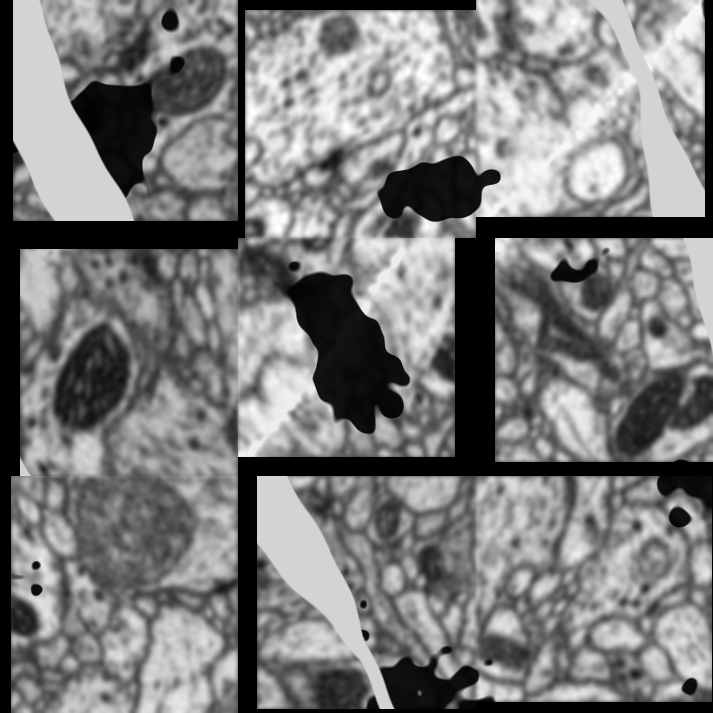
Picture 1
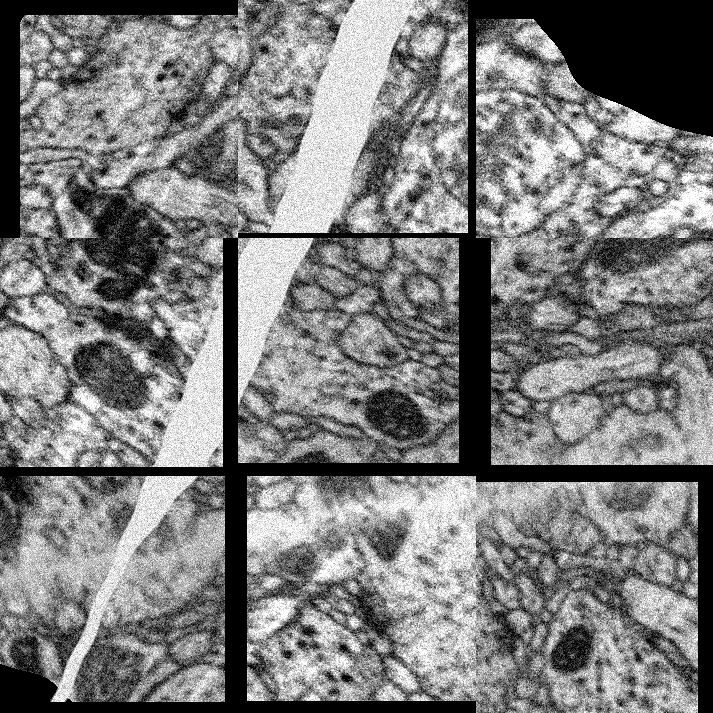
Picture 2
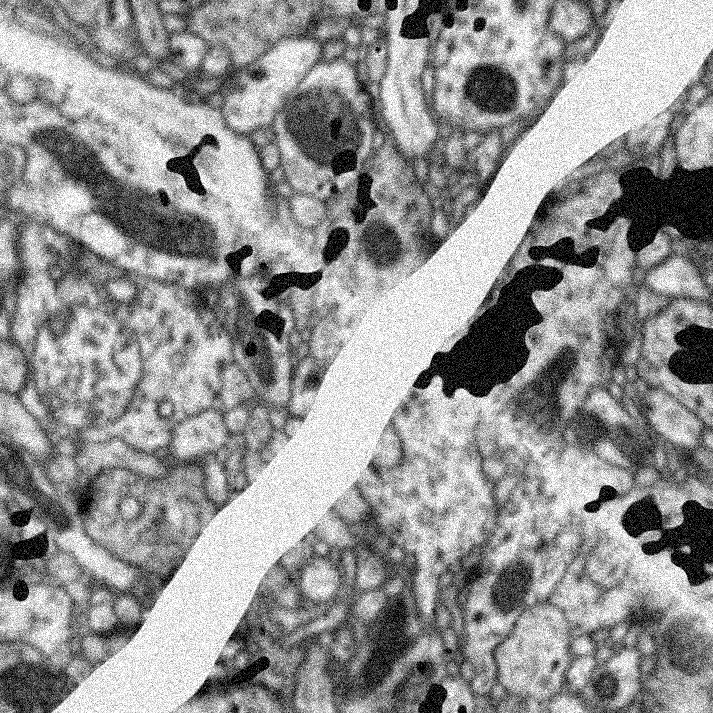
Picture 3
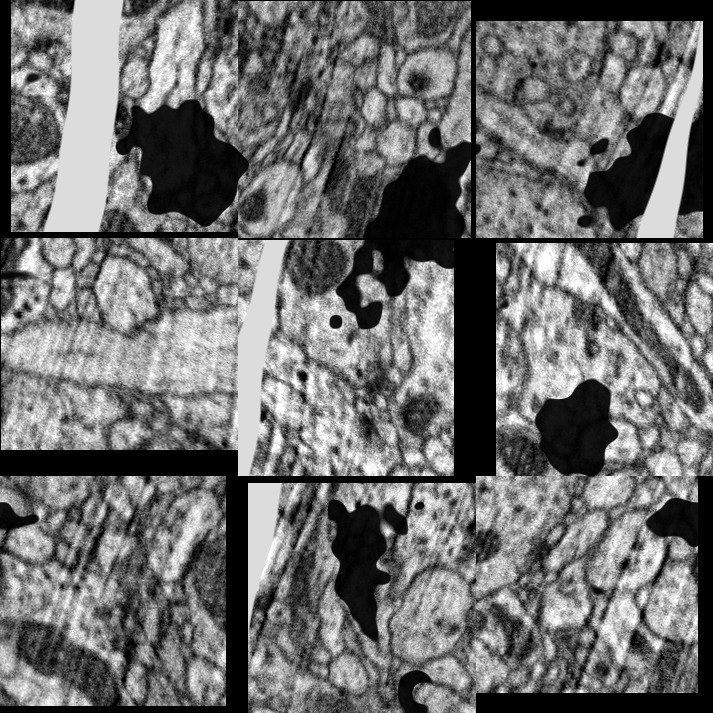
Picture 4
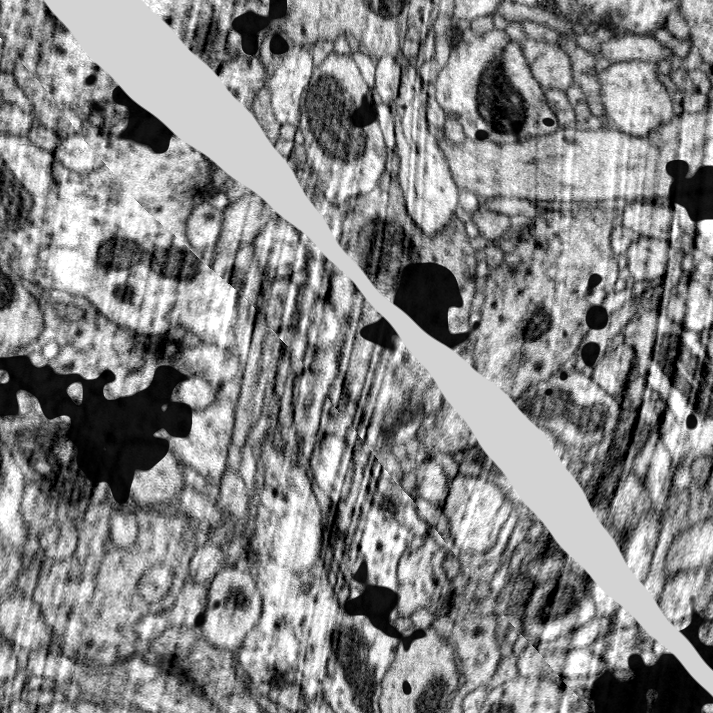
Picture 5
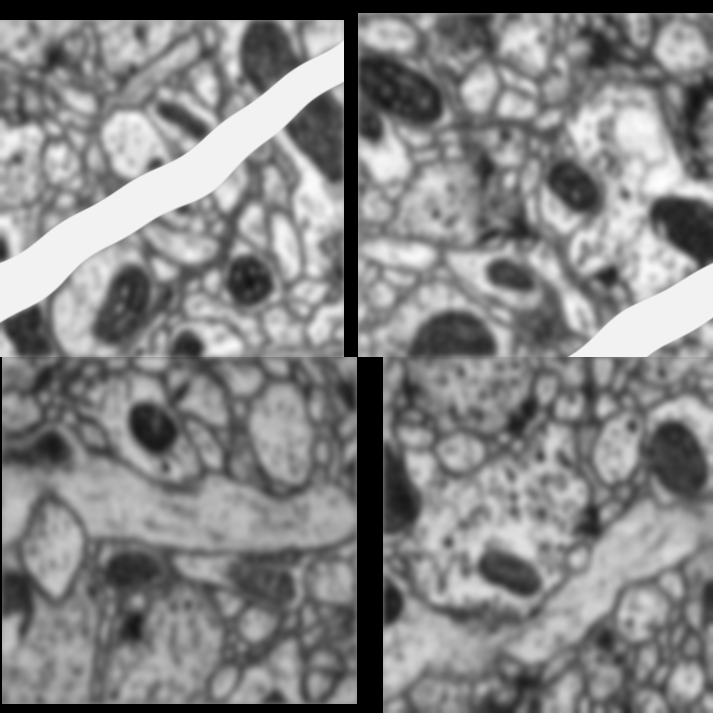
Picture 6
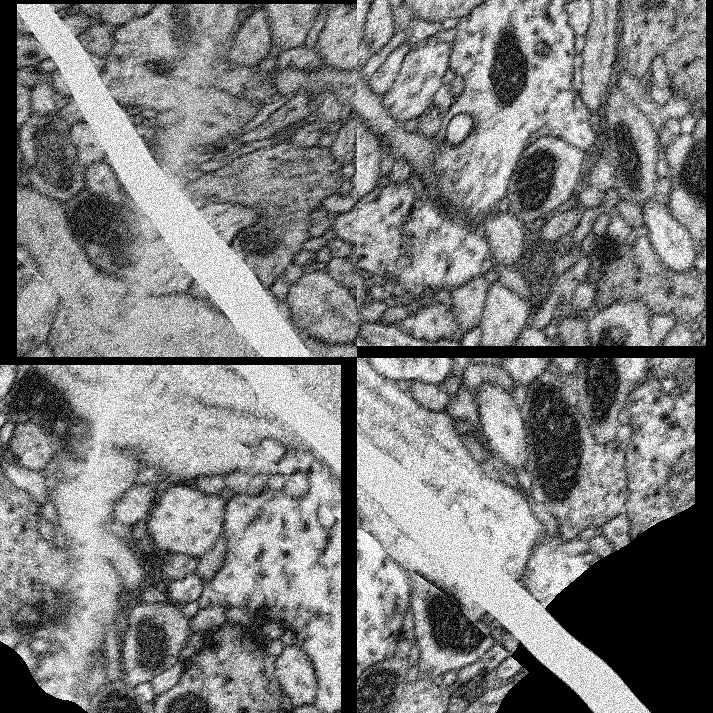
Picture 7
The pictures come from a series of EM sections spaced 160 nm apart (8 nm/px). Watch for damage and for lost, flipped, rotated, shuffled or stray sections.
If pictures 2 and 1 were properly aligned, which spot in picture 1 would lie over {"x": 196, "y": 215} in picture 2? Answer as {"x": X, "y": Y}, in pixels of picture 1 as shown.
{"x": 612, "y": 390}

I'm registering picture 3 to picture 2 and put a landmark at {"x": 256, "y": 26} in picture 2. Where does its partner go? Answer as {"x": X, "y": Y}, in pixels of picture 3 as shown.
{"x": 88, "y": 563}

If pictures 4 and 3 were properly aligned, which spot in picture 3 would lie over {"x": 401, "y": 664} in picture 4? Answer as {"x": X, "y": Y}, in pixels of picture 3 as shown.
{"x": 508, "y": 696}

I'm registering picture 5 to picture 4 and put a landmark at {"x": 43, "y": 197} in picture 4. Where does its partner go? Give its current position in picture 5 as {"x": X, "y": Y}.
{"x": 363, "y": 208}

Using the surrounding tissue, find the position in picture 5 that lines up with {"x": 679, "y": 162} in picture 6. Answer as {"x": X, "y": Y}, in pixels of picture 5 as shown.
{"x": 334, "y": 584}

